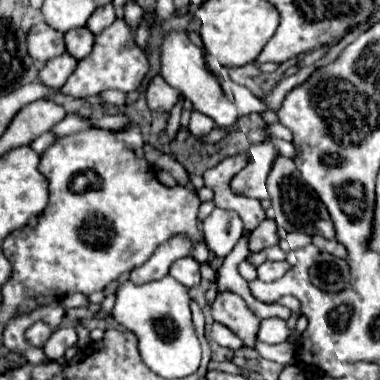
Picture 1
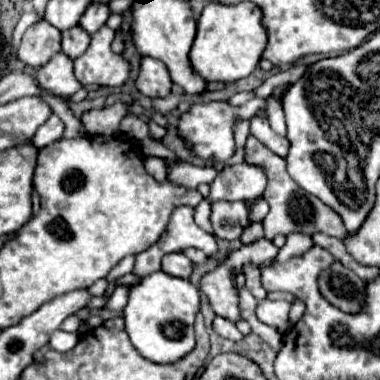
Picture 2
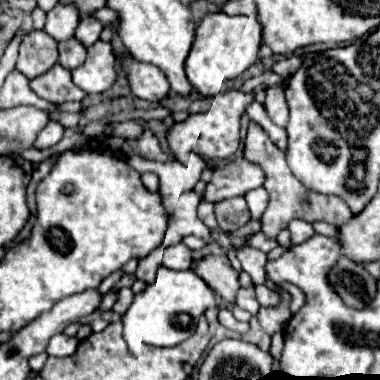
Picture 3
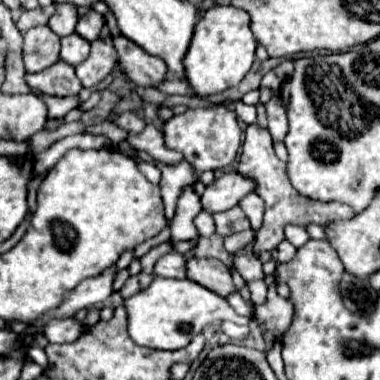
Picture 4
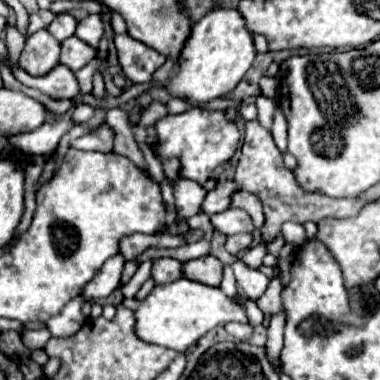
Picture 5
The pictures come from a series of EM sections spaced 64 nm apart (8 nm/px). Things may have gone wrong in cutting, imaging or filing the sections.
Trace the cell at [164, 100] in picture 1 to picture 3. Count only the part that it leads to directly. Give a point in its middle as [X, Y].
[149, 82]

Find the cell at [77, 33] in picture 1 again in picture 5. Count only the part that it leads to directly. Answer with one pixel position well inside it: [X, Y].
[75, 54]

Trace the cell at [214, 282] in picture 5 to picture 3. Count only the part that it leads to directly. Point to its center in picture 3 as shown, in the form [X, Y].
[216, 271]

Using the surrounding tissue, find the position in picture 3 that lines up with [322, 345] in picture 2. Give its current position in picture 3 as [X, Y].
[324, 337]

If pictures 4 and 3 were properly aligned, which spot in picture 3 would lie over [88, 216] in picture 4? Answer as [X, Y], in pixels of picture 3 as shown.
[86, 224]

